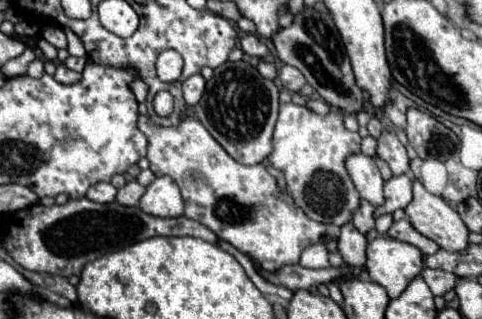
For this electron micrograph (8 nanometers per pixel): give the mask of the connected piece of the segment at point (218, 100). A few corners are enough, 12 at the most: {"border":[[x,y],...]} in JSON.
{"border":[[223,63],[195,107],[239,163],[271,153],[279,89]]}

